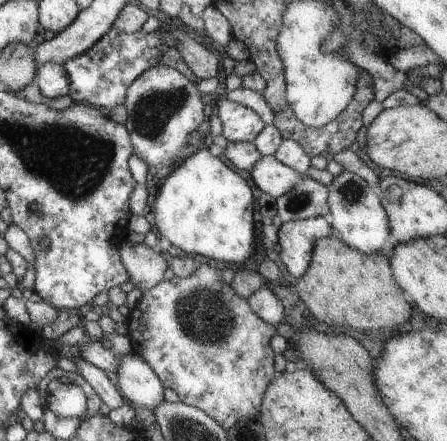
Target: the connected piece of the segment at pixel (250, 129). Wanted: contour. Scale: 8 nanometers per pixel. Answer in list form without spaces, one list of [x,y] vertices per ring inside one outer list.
[[[228,99],[217,102],[215,114],[222,122],[224,138],[230,142],[253,141],[265,127],[262,117],[258,116],[257,112]]]

